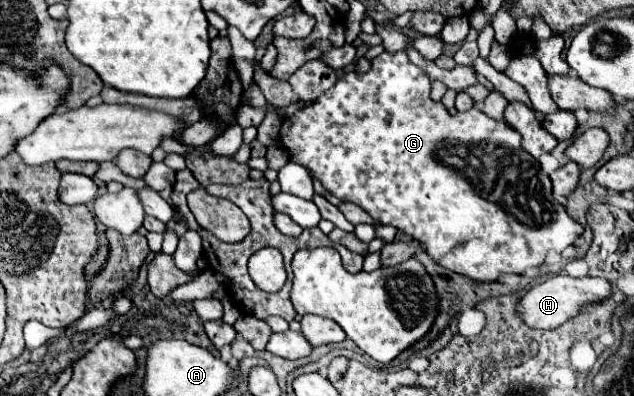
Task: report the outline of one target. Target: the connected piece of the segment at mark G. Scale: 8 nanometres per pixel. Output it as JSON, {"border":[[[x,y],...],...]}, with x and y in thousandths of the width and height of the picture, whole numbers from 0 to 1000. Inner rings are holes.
{"border":[[[604,129],[601,139],[595,139],[585,154],[585,174],[579,184],[573,184],[573,189],[547,184],[516,235],[509,235],[509,245],[503,245],[500,255],[494,255],[484,270],[465,280],[459,295],[446,301],[440,356],[443,356],[446,376],[456,386],[456,402],[478,422],[487,422],[519,487],[525,487],[528,497],[535,497],[541,508],[554,508],[554,513],[573,523],[601,568],[620,568],[623,578],[636,583],[639,593],[651,598],[655,609],[661,609],[670,624],[670,634],[677,639],[677,649],[686,664],[692,664],[696,674],[711,679],[724,694],[733,694],[746,710],[784,710],[787,689],[828,689],[831,679],[856,669],[866,629],[879,629],[885,639],[891,624],[904,619],[904,609],[920,588],[920,573],[913,563],[907,563],[891,538],[891,528],[882,508],[872,503],[866,447],[853,432],[850,407],[838,402],[834,386],[828,376],[822,376],[819,336],[812,336],[812,326],[806,326],[806,316],[800,316],[797,306],[781,306],[781,301],[768,295],[752,270],[743,270],[740,280],[730,280],[721,290],[708,290],[708,280],[702,275],[702,265],[696,255],[683,255],[677,245],[677,225],[680,225],[677,194],[658,164],[651,164],[645,154],[639,129],[626,129],[626,134]]]}

